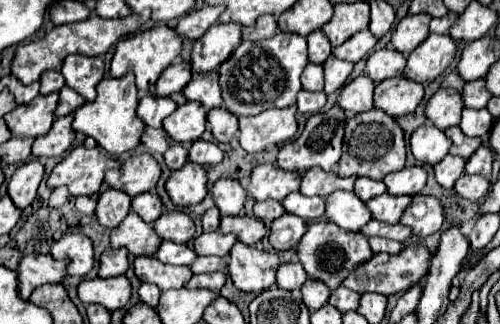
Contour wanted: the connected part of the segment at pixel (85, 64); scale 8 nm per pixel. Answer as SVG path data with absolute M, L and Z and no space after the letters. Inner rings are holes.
M67 56L61 68L65 84L79 92L85 100L95 98L95 86L103 78L103 72L103 60L97 56Z

